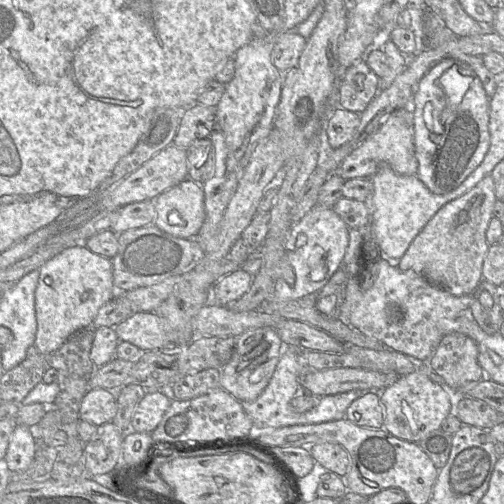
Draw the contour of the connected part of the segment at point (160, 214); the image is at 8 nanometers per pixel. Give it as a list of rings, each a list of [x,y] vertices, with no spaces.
[[[186,178],[154,200],[155,224],[181,238],[195,238],[205,220],[202,185]]]

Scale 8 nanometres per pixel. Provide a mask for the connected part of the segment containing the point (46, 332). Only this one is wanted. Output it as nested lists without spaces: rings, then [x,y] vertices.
[[[81,243],[64,249],[39,269],[39,278],[35,290],[35,312],[37,331],[35,345],[44,356],[58,350],[75,332],[92,327],[99,309],[116,296],[110,258],[92,252]]]

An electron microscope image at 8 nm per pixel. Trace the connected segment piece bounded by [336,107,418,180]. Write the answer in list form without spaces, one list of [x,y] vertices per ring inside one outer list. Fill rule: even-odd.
[[[400,108],[390,113],[380,127],[340,164],[336,173],[344,180],[371,178],[382,166],[389,166],[399,175],[416,175],[418,161],[414,145],[414,116],[412,108]]]

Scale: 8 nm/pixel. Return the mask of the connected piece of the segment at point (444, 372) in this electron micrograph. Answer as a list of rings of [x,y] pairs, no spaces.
[[[458,332],[444,335],[427,363],[455,390],[486,377],[478,362],[476,342]]]

